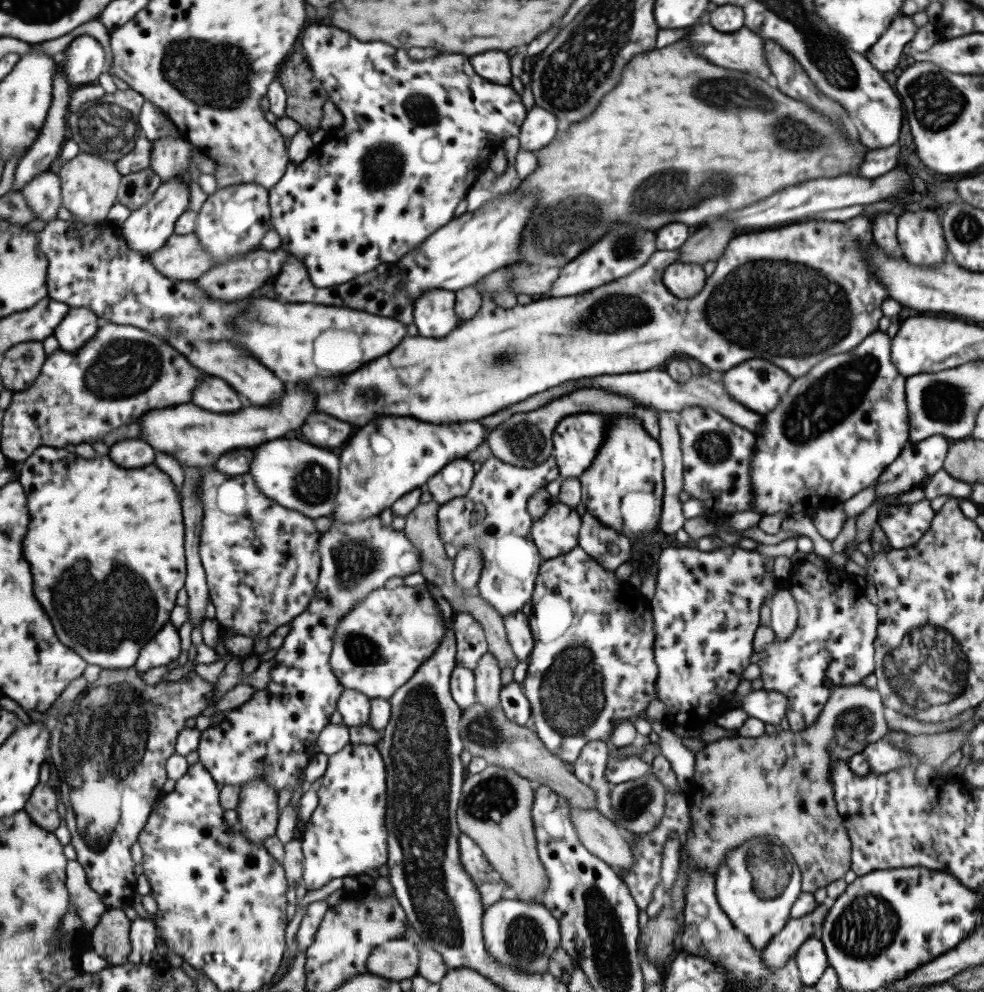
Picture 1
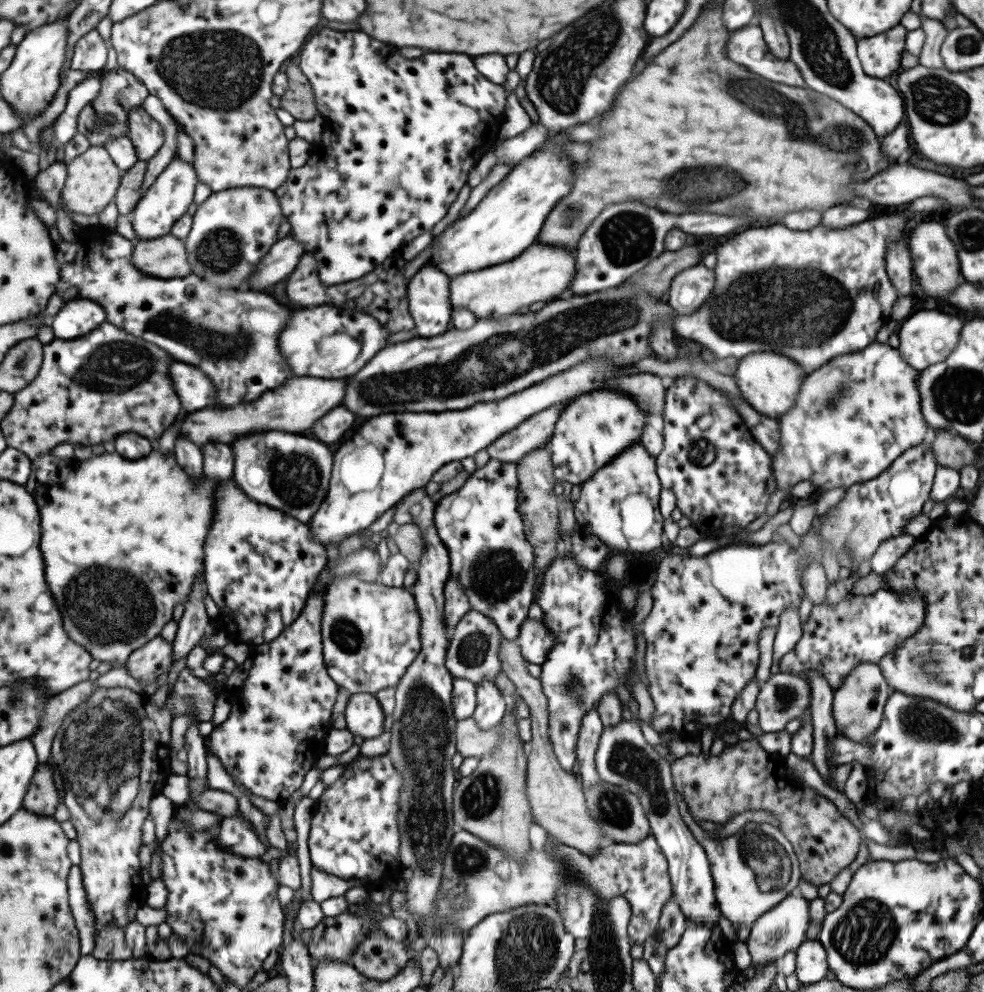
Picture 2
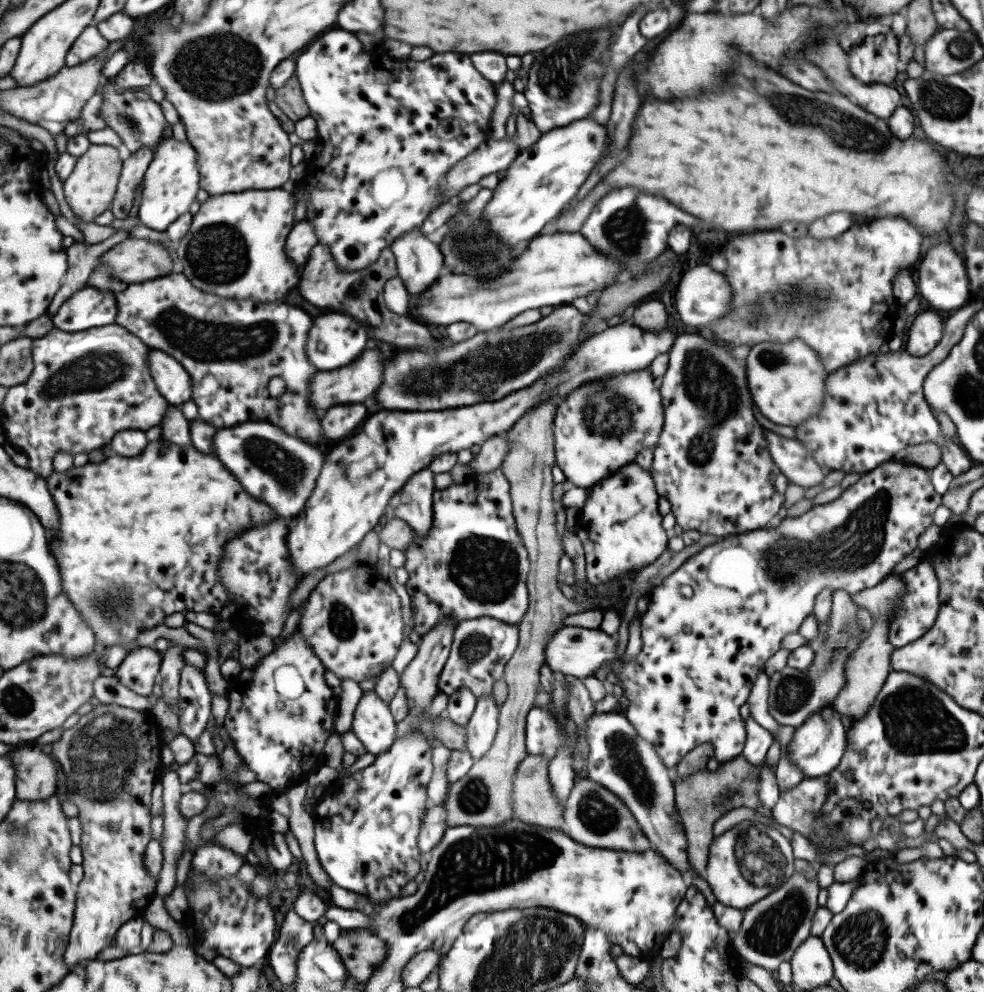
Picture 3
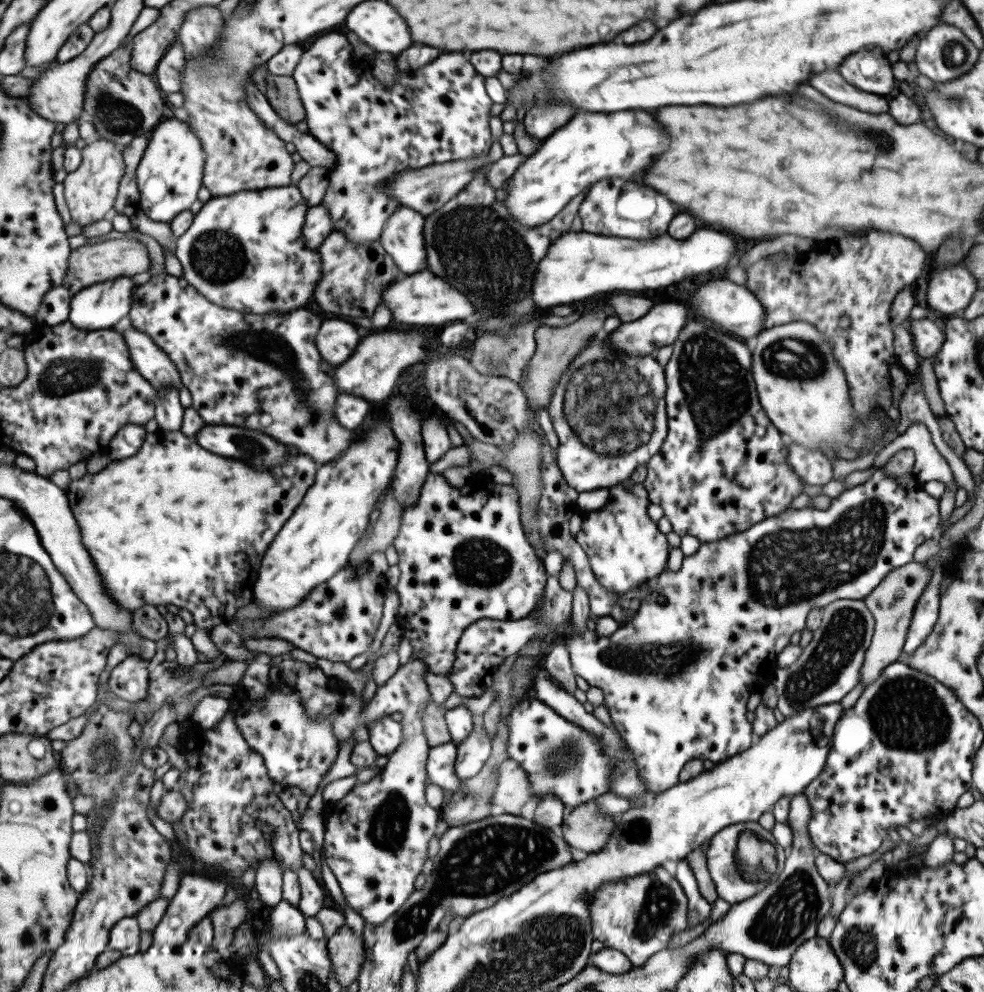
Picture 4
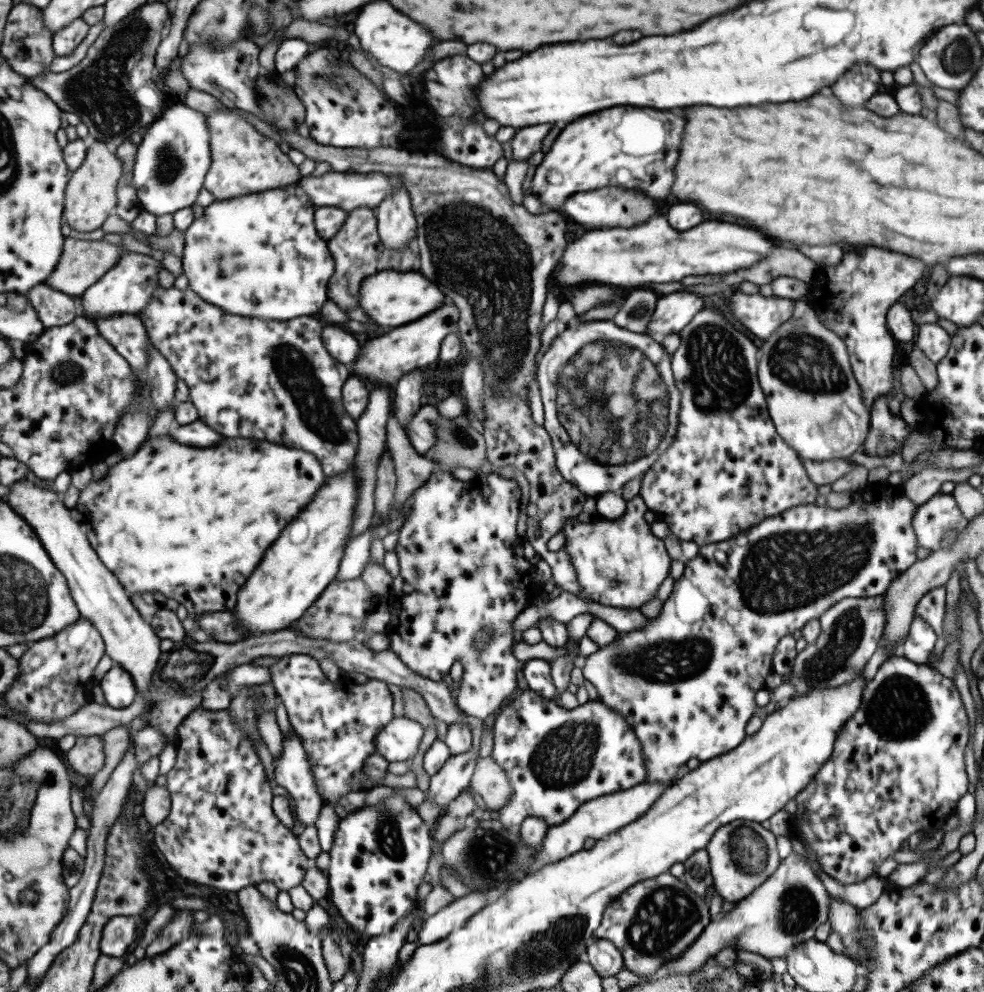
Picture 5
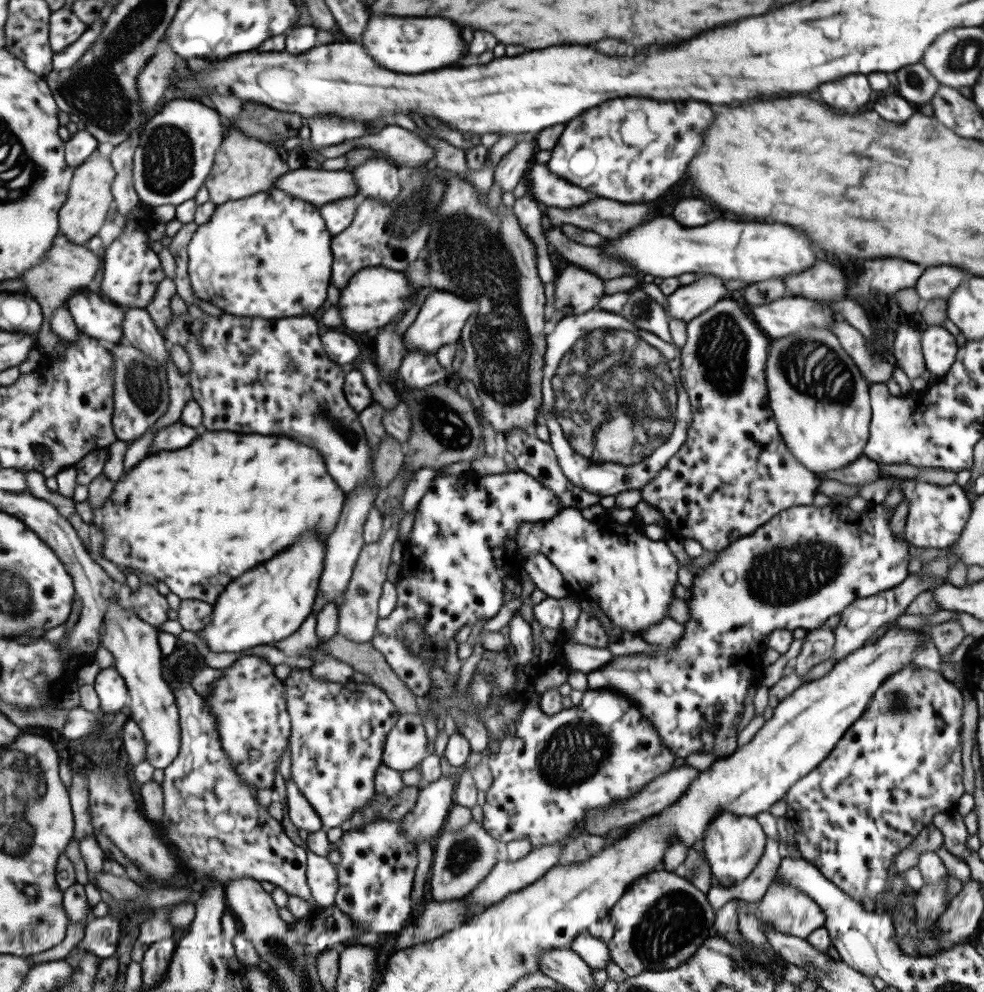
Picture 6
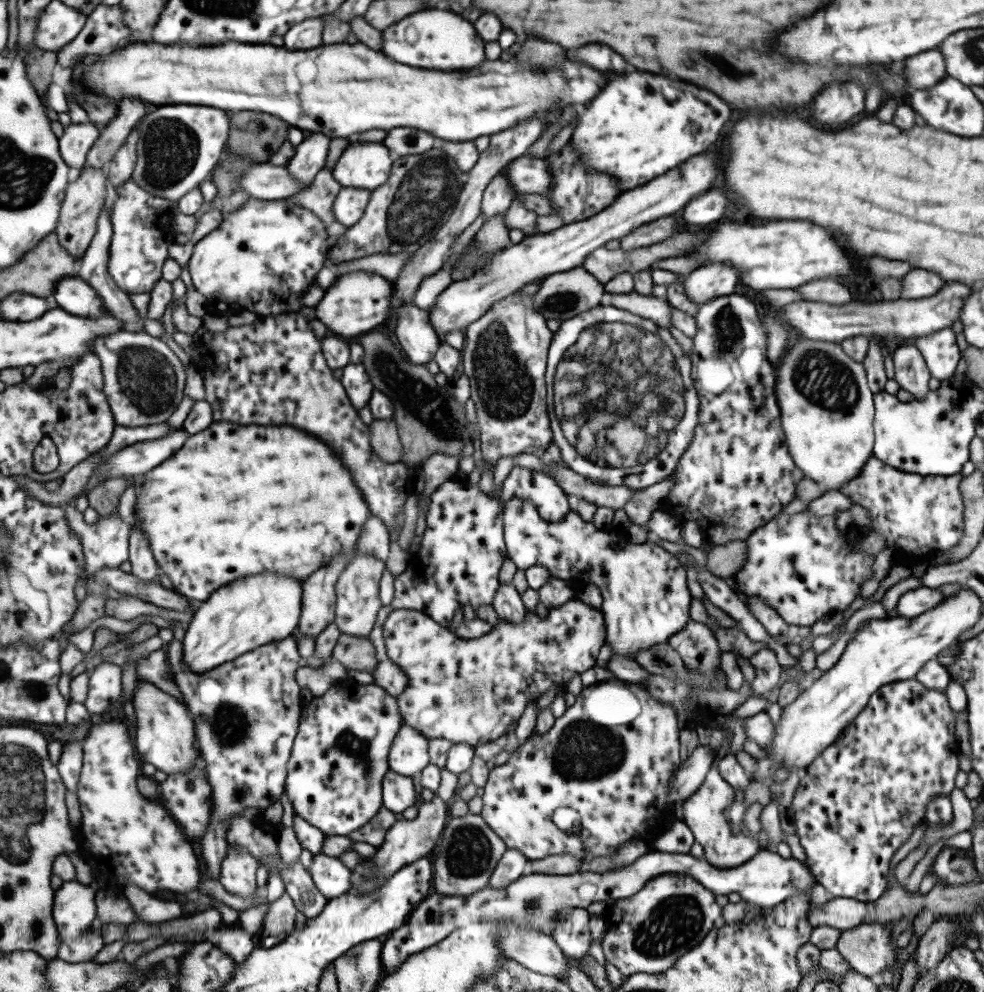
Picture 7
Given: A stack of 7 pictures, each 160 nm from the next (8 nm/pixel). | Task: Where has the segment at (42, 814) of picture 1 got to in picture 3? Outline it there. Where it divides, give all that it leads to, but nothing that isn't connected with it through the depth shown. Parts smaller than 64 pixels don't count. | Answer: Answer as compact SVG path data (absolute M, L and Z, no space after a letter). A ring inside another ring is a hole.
M29 741L23 744L17 744L16 749L8 752L8 756L12 758L17 773L16 785L17 796L19 799L30 801L40 801L48 799L57 792L57 766L55 760L50 754L49 756L43 752L43 745L37 744L36 741Z

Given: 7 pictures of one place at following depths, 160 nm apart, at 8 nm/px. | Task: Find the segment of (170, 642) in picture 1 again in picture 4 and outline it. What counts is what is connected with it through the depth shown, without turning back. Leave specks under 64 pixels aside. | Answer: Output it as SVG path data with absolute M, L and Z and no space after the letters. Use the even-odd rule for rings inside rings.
M129 654L110 671L109 689L123 700L142 701L149 692L150 670L153 663L142 656Z

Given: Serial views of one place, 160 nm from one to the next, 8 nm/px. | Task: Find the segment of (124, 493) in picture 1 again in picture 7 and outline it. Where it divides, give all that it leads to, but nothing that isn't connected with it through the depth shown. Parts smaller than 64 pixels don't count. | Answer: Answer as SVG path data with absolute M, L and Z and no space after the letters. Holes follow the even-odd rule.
M226 420L212 422L205 430L200 430L183 442L183 446L177 450L177 460L173 454L169 460L153 468L144 478L147 478L147 482L144 482L138 489L139 498L134 512L136 522L132 524L132 530L135 527L145 528L144 531L150 540L150 549L157 559L161 572L171 580L173 592L179 592L182 596L200 602L211 596L221 586L227 585L228 582L250 574L277 572L277 574L293 576L297 580L304 581L318 568L327 566L334 556L340 556L340 554L355 556L359 533L371 515L365 501L362 500L360 490L351 480L347 468L339 462L339 458L331 452L331 448L325 446L325 442L321 442L321 439L317 440L313 435L301 432L295 427L291 428L291 426L253 426L253 424L249 426L232 424Z

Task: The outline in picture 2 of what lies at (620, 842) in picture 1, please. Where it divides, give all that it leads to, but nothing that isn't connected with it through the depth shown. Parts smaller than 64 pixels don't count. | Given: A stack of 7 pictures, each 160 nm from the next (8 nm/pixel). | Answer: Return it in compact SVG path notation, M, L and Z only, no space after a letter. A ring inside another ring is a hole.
M502 636L498 650L500 667L506 677L514 684L517 697L527 705L530 714L531 738L526 743L527 759L525 771L525 796L533 815L533 823L539 825L557 843L579 850L585 856L593 856L597 850L615 844L601 835L597 821L589 817L585 807L581 783L573 772L565 772L557 762L549 739L547 738L548 712L546 696L539 679L529 675L519 645Z

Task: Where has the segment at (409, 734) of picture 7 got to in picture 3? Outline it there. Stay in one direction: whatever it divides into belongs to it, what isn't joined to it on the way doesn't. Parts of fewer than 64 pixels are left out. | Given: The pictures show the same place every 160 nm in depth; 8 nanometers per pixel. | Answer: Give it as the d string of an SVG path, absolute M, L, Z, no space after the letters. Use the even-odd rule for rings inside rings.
M373 690L360 696L352 714L351 727L366 752L374 755L385 752L394 741L395 724L387 703Z

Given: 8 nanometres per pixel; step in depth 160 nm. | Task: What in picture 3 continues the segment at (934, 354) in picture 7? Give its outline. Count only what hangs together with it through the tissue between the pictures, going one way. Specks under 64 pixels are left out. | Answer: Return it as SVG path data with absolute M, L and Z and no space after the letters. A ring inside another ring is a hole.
M923 312L914 318L906 330L903 350L909 356L921 358L939 344L943 336L943 320L933 312Z

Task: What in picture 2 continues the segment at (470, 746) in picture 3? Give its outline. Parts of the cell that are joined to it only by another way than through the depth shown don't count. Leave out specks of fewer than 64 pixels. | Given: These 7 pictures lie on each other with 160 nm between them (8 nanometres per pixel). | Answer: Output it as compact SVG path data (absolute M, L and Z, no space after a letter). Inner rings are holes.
M482 678L475 684L476 705L470 716L479 730L497 725L506 713L505 697L501 696L493 680Z

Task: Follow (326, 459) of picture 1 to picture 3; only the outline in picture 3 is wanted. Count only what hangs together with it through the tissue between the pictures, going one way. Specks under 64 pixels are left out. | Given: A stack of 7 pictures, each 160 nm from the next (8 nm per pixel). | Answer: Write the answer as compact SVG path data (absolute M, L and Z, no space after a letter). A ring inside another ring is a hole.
M267 422L217 428L212 444L216 457L221 458L233 474L237 474L241 488L249 496L265 500L286 521L304 507L325 460L323 448L289 436L278 426Z

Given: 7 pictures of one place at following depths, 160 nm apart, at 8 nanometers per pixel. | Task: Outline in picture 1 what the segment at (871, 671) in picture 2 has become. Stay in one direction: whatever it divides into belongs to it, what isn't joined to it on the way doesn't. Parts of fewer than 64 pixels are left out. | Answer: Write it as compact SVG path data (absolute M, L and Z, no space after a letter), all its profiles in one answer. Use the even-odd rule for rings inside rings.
M860 682L849 686L840 686L831 691L826 703L822 706L819 716L803 730L796 733L782 730L775 736L765 736L765 756L763 756L763 736L759 737L722 737L707 742L694 753L692 778L688 782L690 796L687 804L689 830L681 837L683 853L679 856L675 883L669 893L665 893L663 907L655 919L649 919L641 938L637 938L636 950L641 949L648 961L653 964L659 961L657 968L662 970L669 964L678 948L673 947L675 937L682 931L682 910L684 907L685 886L687 886L687 870L699 868L711 876L715 876L719 863L729 854L729 850L737 848L743 842L759 836L771 836L785 846L796 862L800 872L800 890L813 893L829 883L843 878L850 870L851 842L841 824L841 816L836 811L836 802L829 775L825 774L825 752L834 761L849 760L850 756L860 753L869 743L881 739L888 731L883 717L884 704L876 688L870 689Z

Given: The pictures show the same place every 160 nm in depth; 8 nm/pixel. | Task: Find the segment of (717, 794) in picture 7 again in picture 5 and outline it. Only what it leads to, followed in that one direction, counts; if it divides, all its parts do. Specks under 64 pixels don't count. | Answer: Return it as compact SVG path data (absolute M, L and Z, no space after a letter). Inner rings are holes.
M741 821L729 822L717 829L704 849L715 893L723 900L735 902L767 880L780 863L775 838L766 825L752 826Z

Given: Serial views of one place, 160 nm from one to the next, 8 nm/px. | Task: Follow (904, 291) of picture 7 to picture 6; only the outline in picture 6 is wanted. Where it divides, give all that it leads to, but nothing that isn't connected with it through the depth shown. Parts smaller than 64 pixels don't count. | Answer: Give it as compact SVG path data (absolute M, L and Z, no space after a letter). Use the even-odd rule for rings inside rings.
M951 266L924 267L913 287L922 303L931 298L947 299L947 296L955 290L955 286L966 276L967 274L961 272L959 268Z

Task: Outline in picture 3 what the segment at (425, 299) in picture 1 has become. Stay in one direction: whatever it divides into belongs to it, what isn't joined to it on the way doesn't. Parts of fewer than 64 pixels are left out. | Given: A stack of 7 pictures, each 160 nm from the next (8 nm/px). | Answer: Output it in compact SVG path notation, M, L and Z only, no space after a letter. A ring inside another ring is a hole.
M420 229L401 233L388 248L394 256L397 276L411 296L421 294L439 276L443 255Z

